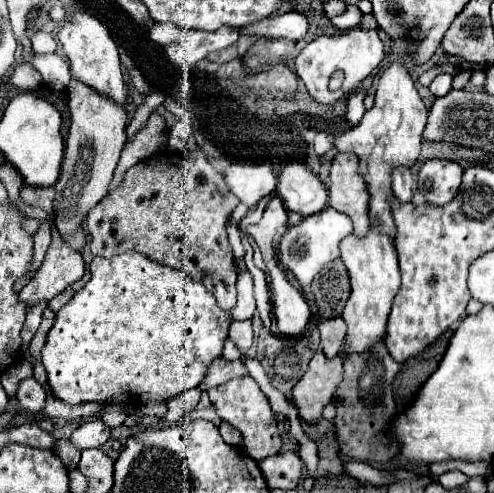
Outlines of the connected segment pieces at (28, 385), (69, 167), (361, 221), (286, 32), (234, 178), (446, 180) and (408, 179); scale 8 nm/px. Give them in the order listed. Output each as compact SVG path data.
M26 378L20 382L16 398L24 410L38 414L44 406L43 400L46 399L46 391L34 378Z
M78 78L70 80L68 98L72 124L70 136L66 140L60 178L54 184L56 190L54 222L62 236L72 234L82 224L90 208L94 208L106 196L106 188L112 180L120 152L126 144L126 126L128 126L128 114L120 104L92 90Z
M342 154L340 160L332 160L330 170L330 198L328 204L348 214L354 222L356 234L368 232L368 208L370 192L360 174L360 162L354 154Z
M286 12L274 20L262 20L258 24L242 28L242 34L286 38L286 40L302 40L306 32L308 32L308 20L300 12Z
M228 164L222 172L226 186L248 208L276 192L278 176L266 164Z
M432 158L426 160L418 170L418 190L434 206L444 206L458 194L462 184L464 168L458 162Z
M394 166L392 170L392 190L394 194L402 200L402 202L408 202L412 198L412 174L410 174L410 168L406 166Z

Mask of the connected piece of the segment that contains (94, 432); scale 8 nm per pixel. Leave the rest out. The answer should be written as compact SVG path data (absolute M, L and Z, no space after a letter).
M92 418L84 424L80 424L72 436L70 442L78 448L78 450L90 450L90 448L100 448L108 442L110 438L110 428L100 420L100 418Z

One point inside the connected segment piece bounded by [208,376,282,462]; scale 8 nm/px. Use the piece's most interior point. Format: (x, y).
(241, 402)

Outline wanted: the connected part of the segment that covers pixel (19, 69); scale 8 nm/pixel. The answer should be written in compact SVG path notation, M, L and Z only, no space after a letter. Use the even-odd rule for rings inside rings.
M18 64L10 76L10 82L20 90L36 90L42 84L42 78L30 64Z

